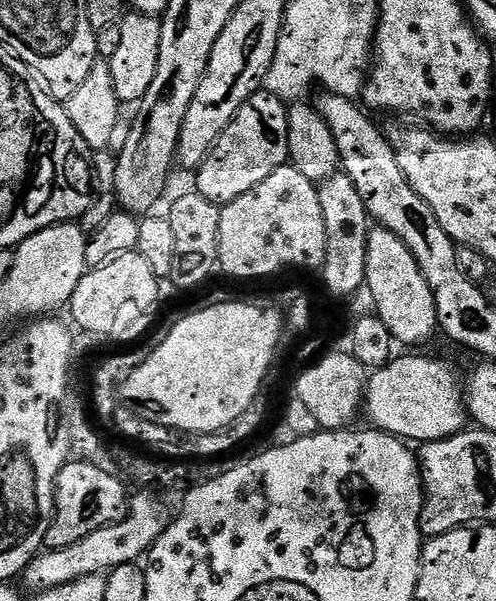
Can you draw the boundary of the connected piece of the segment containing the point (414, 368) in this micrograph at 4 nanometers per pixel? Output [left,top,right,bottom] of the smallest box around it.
[363,356,471,442]

